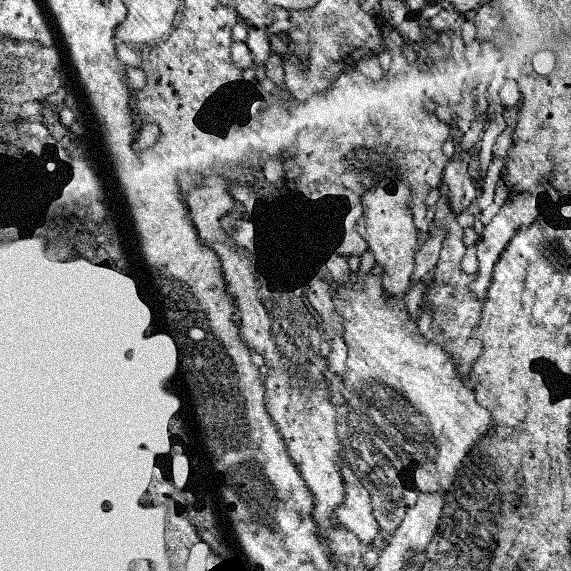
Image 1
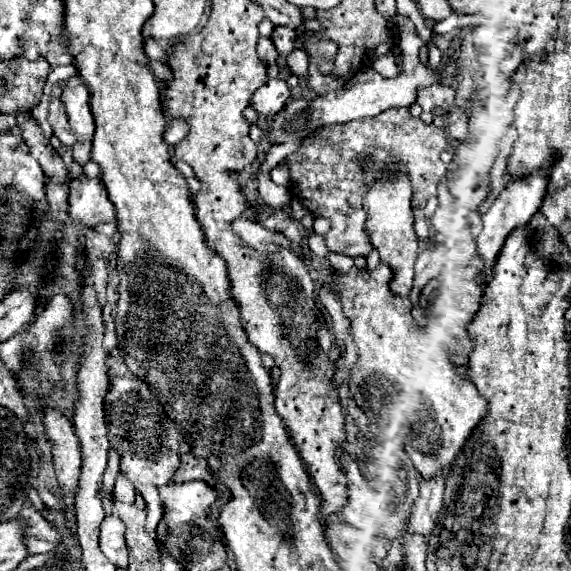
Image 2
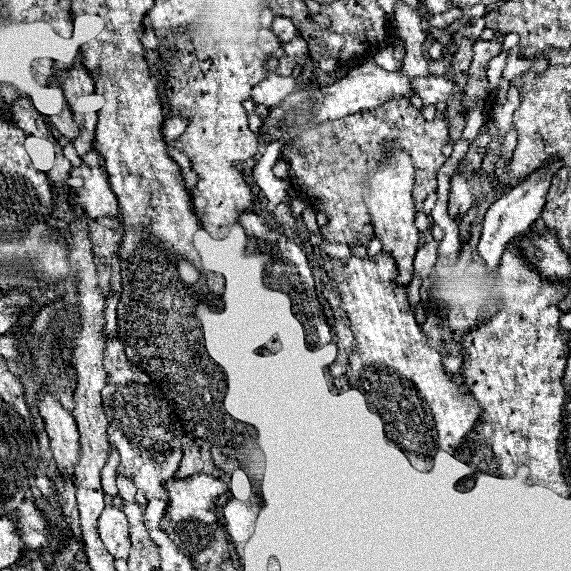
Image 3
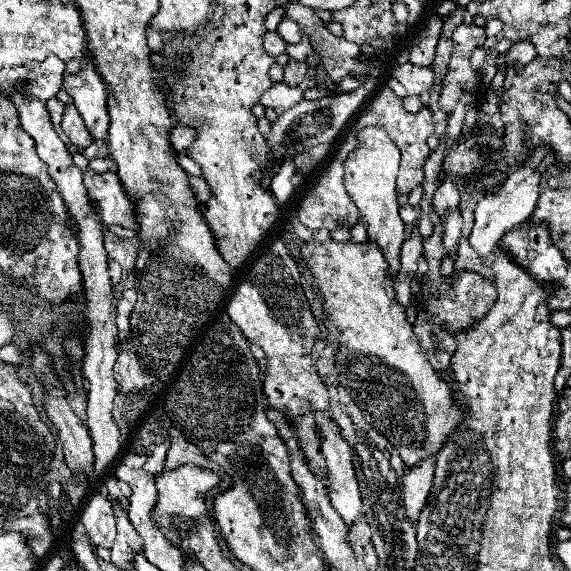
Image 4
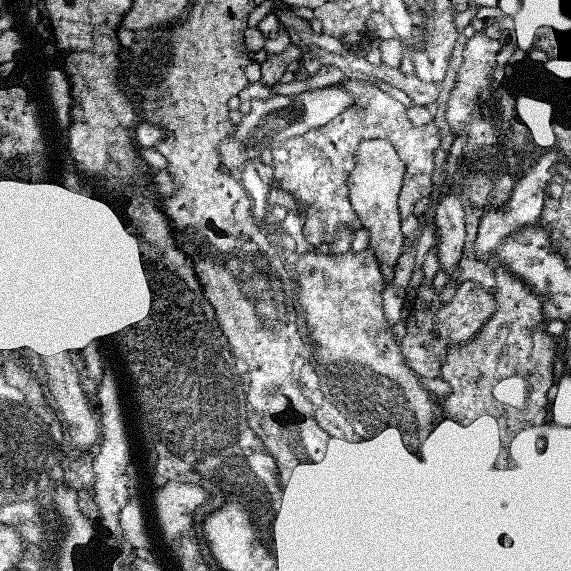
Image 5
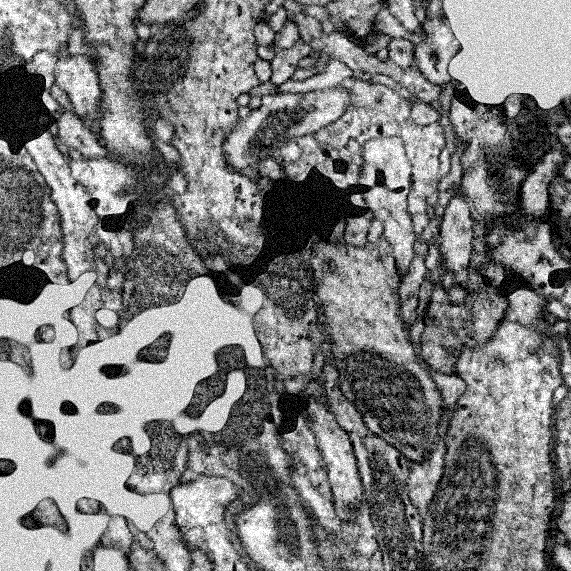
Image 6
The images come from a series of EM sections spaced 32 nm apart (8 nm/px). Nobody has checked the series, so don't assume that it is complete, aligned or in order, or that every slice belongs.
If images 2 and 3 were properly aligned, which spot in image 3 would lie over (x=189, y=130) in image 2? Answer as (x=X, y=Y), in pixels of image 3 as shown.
(x=191, y=123)

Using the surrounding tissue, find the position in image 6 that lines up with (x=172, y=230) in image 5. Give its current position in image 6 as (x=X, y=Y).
(x=189, y=226)

